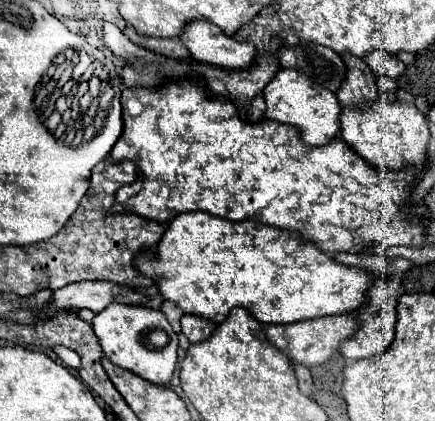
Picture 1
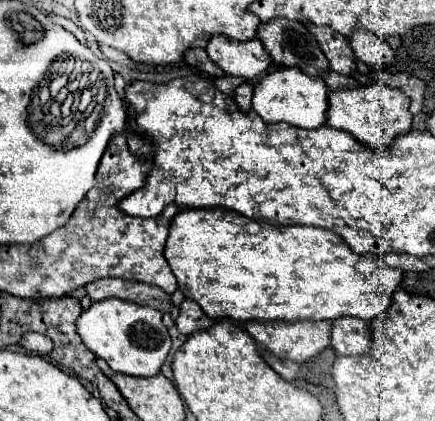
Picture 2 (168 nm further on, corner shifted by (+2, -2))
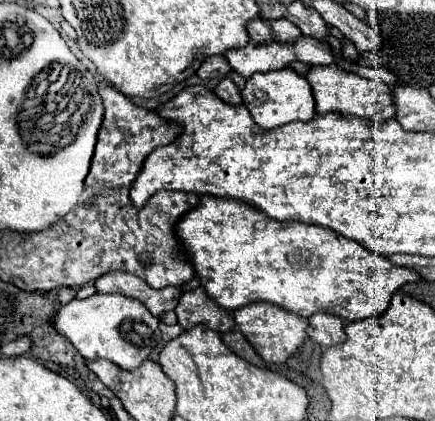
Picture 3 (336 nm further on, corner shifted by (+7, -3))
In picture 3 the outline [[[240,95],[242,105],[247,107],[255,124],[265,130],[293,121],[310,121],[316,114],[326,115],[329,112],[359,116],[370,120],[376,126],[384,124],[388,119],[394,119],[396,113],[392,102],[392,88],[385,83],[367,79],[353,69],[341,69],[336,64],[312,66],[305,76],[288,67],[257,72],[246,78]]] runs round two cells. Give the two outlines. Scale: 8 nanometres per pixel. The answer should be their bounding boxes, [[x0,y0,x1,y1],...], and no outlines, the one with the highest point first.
[[305,64,396,125],[240,67,316,130]]

